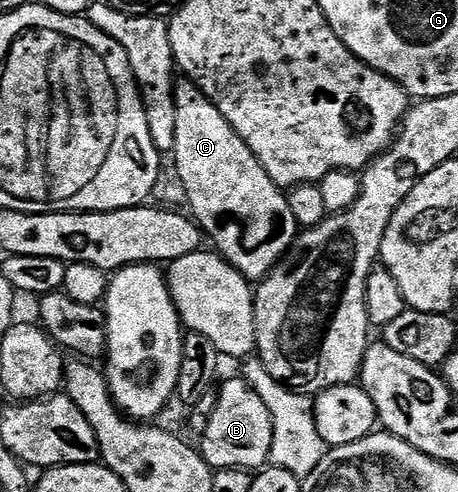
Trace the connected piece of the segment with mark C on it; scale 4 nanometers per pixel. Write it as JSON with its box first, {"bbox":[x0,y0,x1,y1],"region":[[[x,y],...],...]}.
{"bbox":[174,78,298,281],"region":[[[181,78],[176,84],[174,109],[176,110],[174,125],[176,175],[184,186],[184,195],[188,198],[187,210],[191,218],[200,224],[200,230],[210,243],[212,239],[211,246],[231,267],[238,269],[238,273],[242,273],[245,279],[249,281],[264,279],[292,250],[298,239],[298,226],[294,212],[288,204],[289,196],[272,180],[270,173],[262,169],[258,157],[250,153],[250,145],[246,145],[246,141],[238,137],[230,121],[222,117],[222,113],[202,94],[198,85]]]}

